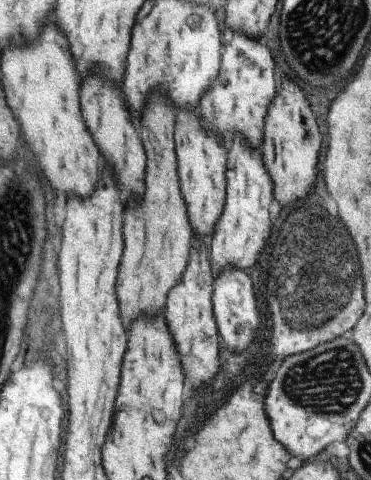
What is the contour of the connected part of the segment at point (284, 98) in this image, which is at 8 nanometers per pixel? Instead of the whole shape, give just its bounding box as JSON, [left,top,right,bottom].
[260,80,319,206]

